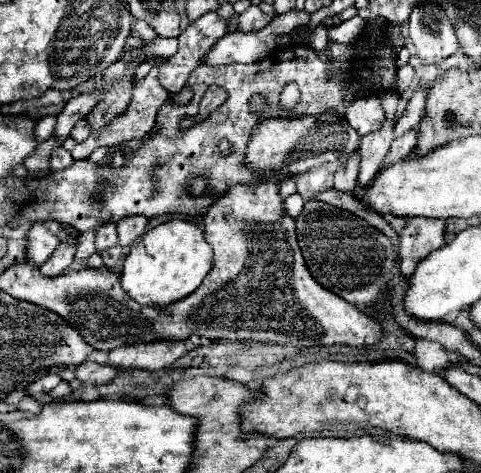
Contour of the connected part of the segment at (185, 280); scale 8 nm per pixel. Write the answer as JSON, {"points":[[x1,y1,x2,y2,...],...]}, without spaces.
{"points":[[168,219,154,229,146,231,142,241,132,247,124,261,120,275,124,291,142,305,168,305,190,295,212,267,212,247,208,245,204,231,182,219]]}

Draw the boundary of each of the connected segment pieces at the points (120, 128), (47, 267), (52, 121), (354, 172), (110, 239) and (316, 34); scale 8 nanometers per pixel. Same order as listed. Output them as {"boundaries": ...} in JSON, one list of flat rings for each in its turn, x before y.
{"boundaries":[[[152,67,152,71,142,79,142,81,134,81,132,87,132,99,128,103,128,109,122,111,120,115,116,115,106,127,100,127,96,131,92,131,92,135,88,135,86,141,78,143,72,149,72,157,74,159,84,159,88,157,96,147,108,145,108,147,116,147,120,143,124,143,124,139,140,139,142,135,146,135,152,127,154,127,154,119,158,113,158,107,168,99,168,91,158,83,158,69]],[[62,243,62,245,54,251,54,255,52,255,44,265,38,267,40,273,46,275,46,277,62,275,62,273,70,267,70,263,74,261,74,253,76,253,76,247,74,247,74,245]],[[44,115,44,117,40,117,38,123,36,123,36,129,34,129,36,139,46,141,52,135,54,125,56,125,56,115]],[[358,153,352,155,336,173,334,173,334,189,336,191,346,191,352,193,356,187,356,177,358,177]],[[104,223,96,229,96,251,104,251,118,245,118,235,116,235,116,225,114,223]],[[320,23,314,31,308,33,308,41,310,41,310,47,316,49,316,51,322,51,328,43,328,27,324,23]]]}

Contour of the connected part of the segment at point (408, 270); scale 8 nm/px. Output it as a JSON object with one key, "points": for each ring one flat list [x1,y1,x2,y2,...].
{"points":[[408,219,400,233,400,269,406,279,414,275,416,265,430,251,444,245,444,219]]}

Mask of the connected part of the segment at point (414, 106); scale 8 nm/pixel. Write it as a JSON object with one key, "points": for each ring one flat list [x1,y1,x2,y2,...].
{"points":[[418,89,410,97,410,101,408,101,404,113,400,115,400,119,394,123,394,139,402,137,404,133,418,127,420,119,424,117,424,107,426,107,426,89]]}

